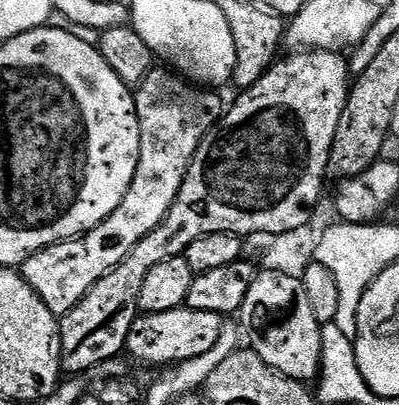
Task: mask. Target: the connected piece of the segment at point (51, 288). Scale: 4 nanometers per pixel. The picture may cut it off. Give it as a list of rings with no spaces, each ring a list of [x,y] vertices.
[[[164,67],[153,68],[152,72],[142,79],[142,83],[135,86],[136,114],[138,115],[138,127],[140,128],[140,150],[138,151],[138,167],[134,171],[134,179],[118,207],[101,225],[95,227],[83,237],[74,237],[70,241],[60,241],[57,245],[51,245],[48,249],[39,249],[37,253],[27,257],[22,266],[24,281],[38,291],[38,299],[50,307],[50,311],[58,319],[66,316],[79,301],[98,283],[98,279],[105,277],[170,211],[178,191],[188,174],[190,163],[198,151],[204,136],[211,131],[226,112],[225,102],[220,102],[221,94],[211,89],[205,89],[193,82],[184,80],[175,72]]]

